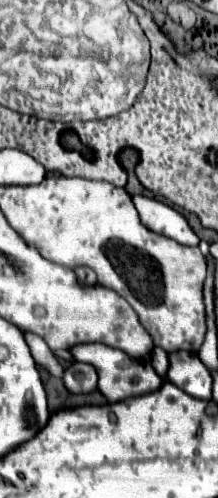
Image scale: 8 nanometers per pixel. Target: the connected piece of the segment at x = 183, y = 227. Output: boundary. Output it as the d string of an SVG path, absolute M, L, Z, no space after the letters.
M134 196L132 200L134 200L134 206L136 206L142 222L146 222L146 226L150 230L166 234L172 240L178 240L180 244L198 246L200 238L194 234L190 224L186 222L186 218L182 214L178 214L174 208L170 208L168 204L164 204L160 200L146 198L146 196Z

